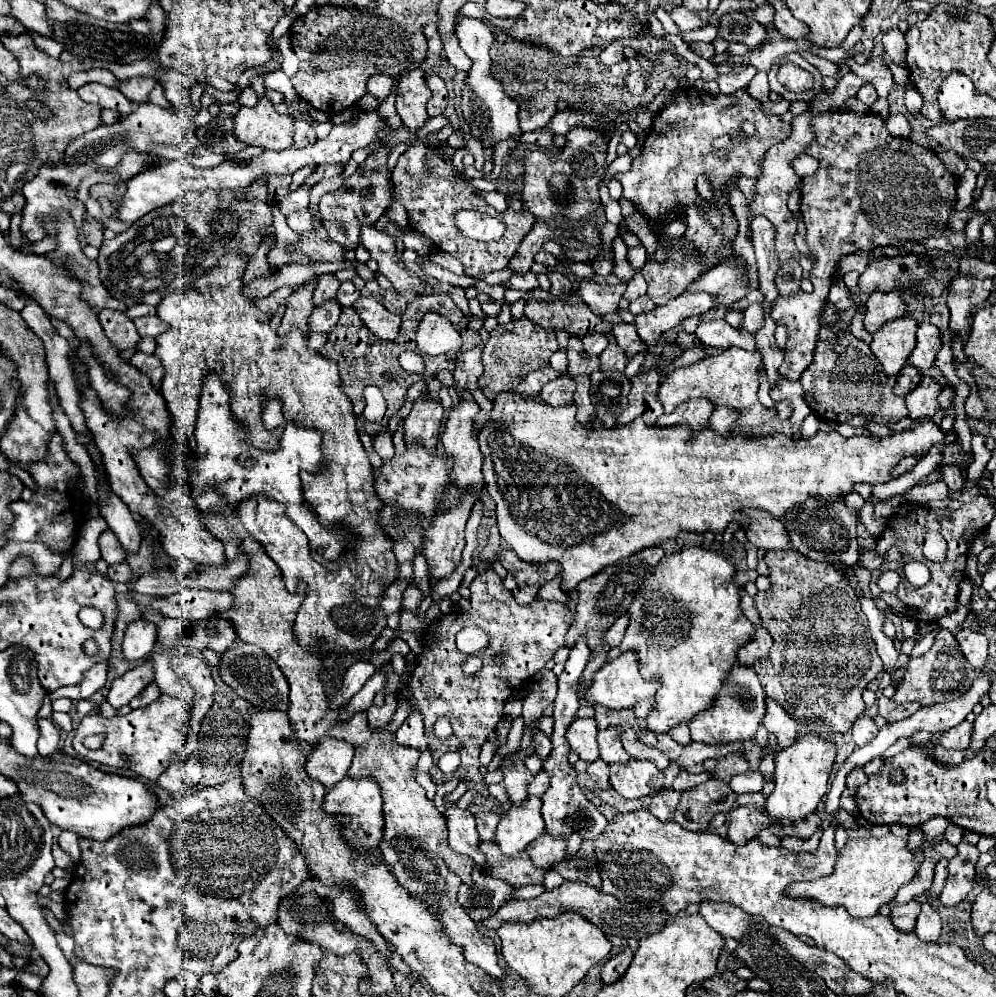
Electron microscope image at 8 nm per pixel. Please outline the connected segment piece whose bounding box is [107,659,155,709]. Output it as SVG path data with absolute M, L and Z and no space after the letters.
M147 659L143 665L123 673L121 677L117 677L111 685L111 691L107 695L107 701L113 707L121 707L127 705L133 697L137 697L149 683L155 681L155 667L153 667L153 659Z

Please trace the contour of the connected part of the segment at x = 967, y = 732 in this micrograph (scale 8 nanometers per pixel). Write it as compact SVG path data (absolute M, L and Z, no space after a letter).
M969 721L959 723L957 727L951 727L949 731L945 731L945 735L941 737L941 745L947 749L967 749L971 743L971 733L973 733L973 725Z

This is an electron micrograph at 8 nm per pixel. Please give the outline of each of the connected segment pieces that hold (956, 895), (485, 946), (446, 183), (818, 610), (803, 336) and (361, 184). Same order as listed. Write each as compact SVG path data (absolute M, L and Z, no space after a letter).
M964 837L957 847L959 853L949 861L947 883L939 895L939 901L943 901L943 905L959 905L977 883L975 866L980 852L975 845L966 842Z
M433 859L433 861L435 861L435 865L437 865L437 869L439 869L441 877L445 879L445 885L447 885L445 895L443 895L443 897L441 897L441 901L439 901L439 909L441 909L441 923L443 923L445 931L447 931L447 935L451 937L451 941L453 941L455 945L461 945L461 947L463 947L463 955L465 955L465 959L467 959L469 963L473 963L473 965L481 967L481 969L483 969L483 971L487 971L491 977L507 979L509 975L505 973L505 969L503 969L503 967L499 965L499 961L497 961L497 955L495 955L495 943L493 943L493 939L489 939L487 935L483 935L483 933L477 929L477 923L475 923L475 921L471 921L471 917L467 917L467 911L457 903L457 889L459 889L459 885L461 885L461 879L459 879L455 873L451 873L451 871L443 865L443 861L439 861L439 859Z
M431 133L423 139L415 139L409 149L399 157L391 181L395 185L395 199L405 205L407 215L409 215L409 225L425 235L437 249L453 255L459 259L465 267L465 273L469 277L481 277L485 273L497 271L507 267L511 257L515 255L521 239L527 235L531 229L535 217L527 211L515 211L507 207L505 213L501 213L501 219L505 221L505 235L495 241L477 241L465 237L457 225L455 225L455 213L461 209L471 209L471 211L483 211L483 213L497 213L485 197L479 195L479 189L475 189L453 165L451 157L441 157L441 149L449 147L445 141L431 139Z
M795 549L769 551L763 559L769 567L771 587L755 595L755 609L761 615L761 625L773 637L773 645L769 659L759 659L755 663L761 685L765 693L773 701L779 701L779 705L783 705L783 709L791 717L805 719L805 723L819 719L833 731L845 733L853 725L855 717L865 709L865 703L861 699L863 689L885 667L875 651L875 643L867 629L867 617L863 617L859 597L855 595L843 571L835 569L829 563L807 559Z
M835 111L815 117L813 131L817 135L815 143L807 149L809 155L819 159L819 169L815 175L803 179L803 195L801 195L801 213L807 227L807 247L809 257L813 259L813 271L809 275L813 283L813 293L797 291L791 295L779 295L773 305L773 319L783 321L787 325L787 347L785 359L781 363L779 373L783 373L791 381L799 381L801 373L809 367L815 343L819 339L821 329L821 313L827 303L827 295L831 289L833 273L837 271L839 259L847 257L855 251L873 251L885 245L905 245L905 243L919 243L929 237L949 235L949 217L953 213L953 203L957 201L955 193L955 177L951 171L943 167L939 157L909 139L893 137L885 129L885 121L879 115L855 115L851 111Z
M389 147L375 149L365 163L359 165L359 169L343 181L343 185L337 191L325 193L321 197L319 209L323 215L323 225L329 231L329 241L339 243L343 249L353 251L359 245L359 227L373 225L389 207L389 169L387 169L387 155Z

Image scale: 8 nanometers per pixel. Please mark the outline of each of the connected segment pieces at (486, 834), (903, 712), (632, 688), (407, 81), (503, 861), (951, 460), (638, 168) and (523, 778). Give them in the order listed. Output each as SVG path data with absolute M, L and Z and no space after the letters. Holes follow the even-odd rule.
M481 811L475 815L475 819L477 819L479 837L481 839L493 839L497 823L499 823L499 813L497 811Z
M879 697L877 707L879 707L879 715L881 715L887 723L903 721L903 717L911 717L911 713L917 713L917 711L921 709L919 703L895 705L895 701L893 701L893 699L887 699L887 697Z
M625 651L617 659L605 663L595 675L593 675L593 685L585 691L585 697L593 703L599 703L607 709L633 709L639 701L649 699L655 695L659 687L659 681L645 681L639 669L639 655L635 651Z
M423 69L403 73L397 87L397 113L411 135L417 135L427 123L427 103L431 99L431 89L427 87L427 77Z
M481 841L479 849L487 857L485 873L491 873L491 877L503 879L515 887L543 883L547 869L535 867L527 851L521 851L519 855L513 855L513 857L503 855L499 845L495 845L495 841Z
M955 441L955 443L949 443L949 445L943 447L943 459L941 459L939 467L955 465L955 467L959 467L963 471L963 469L967 469L971 465L971 461L973 461L973 453L963 451L961 443Z
M693 87L679 89L671 95L671 101L655 115L651 131L641 147L641 153L633 159L631 171L615 175L615 179L623 185L623 195L637 207L637 211L641 215L645 215L651 223L661 225L661 223L673 221L679 215L681 207L685 209L687 205L693 205L699 199L699 193L695 189L695 181L699 175L705 175L707 181L711 181L711 185L715 185L715 193L719 193L719 201L729 203L729 195L731 195L731 189L737 187L737 179L739 177L759 179L765 151L771 145L785 141L789 135L791 135L791 123L783 123L779 115L765 115L763 103L759 99L751 97L745 89L739 89L731 95L721 95L721 93L711 95L707 91L697 91ZM747 121L755 125L755 135L739 139L739 135L743 133L741 125ZM723 135L733 135L735 141L733 141L731 149L715 149L713 147L713 141Z
M501 759L501 771L503 771L503 783L505 783L505 789L507 789L507 795L511 799L511 803L519 805L527 799L527 785L531 781L531 773L529 769L525 767L525 761L519 759L519 761L511 761L511 759Z

